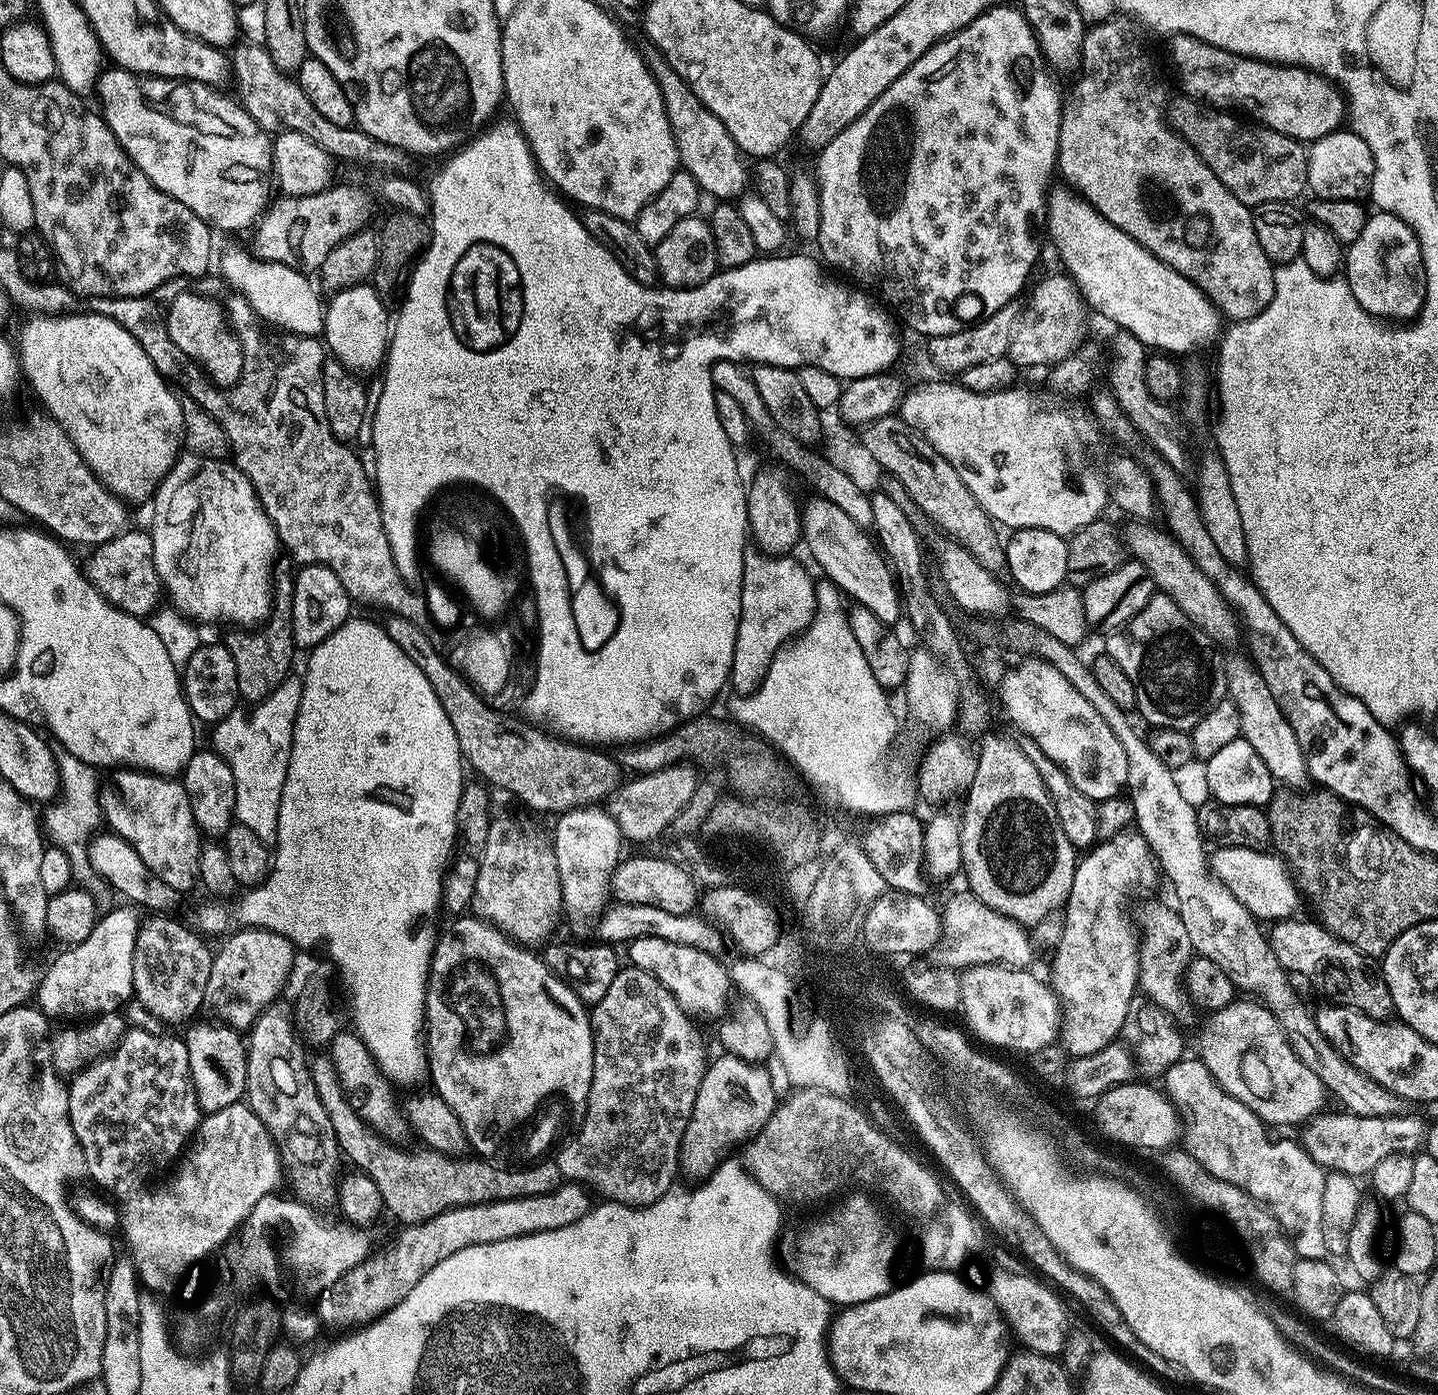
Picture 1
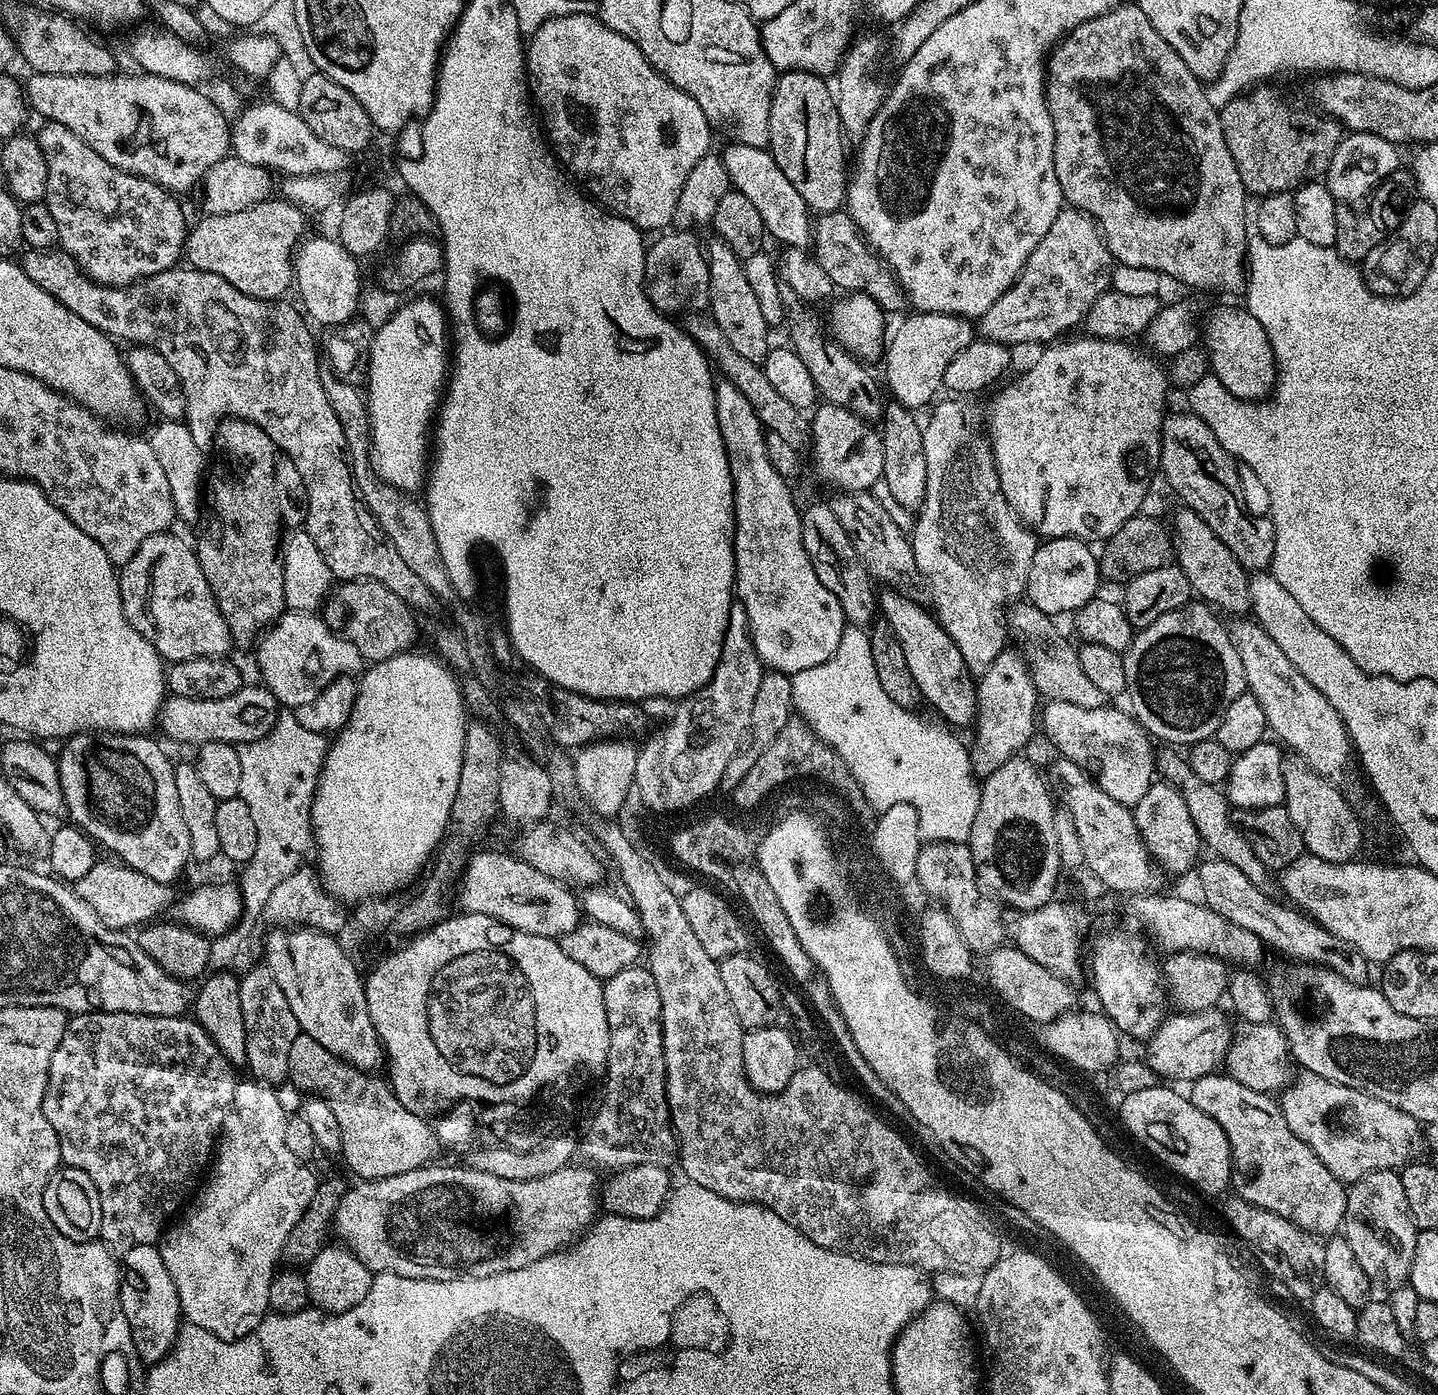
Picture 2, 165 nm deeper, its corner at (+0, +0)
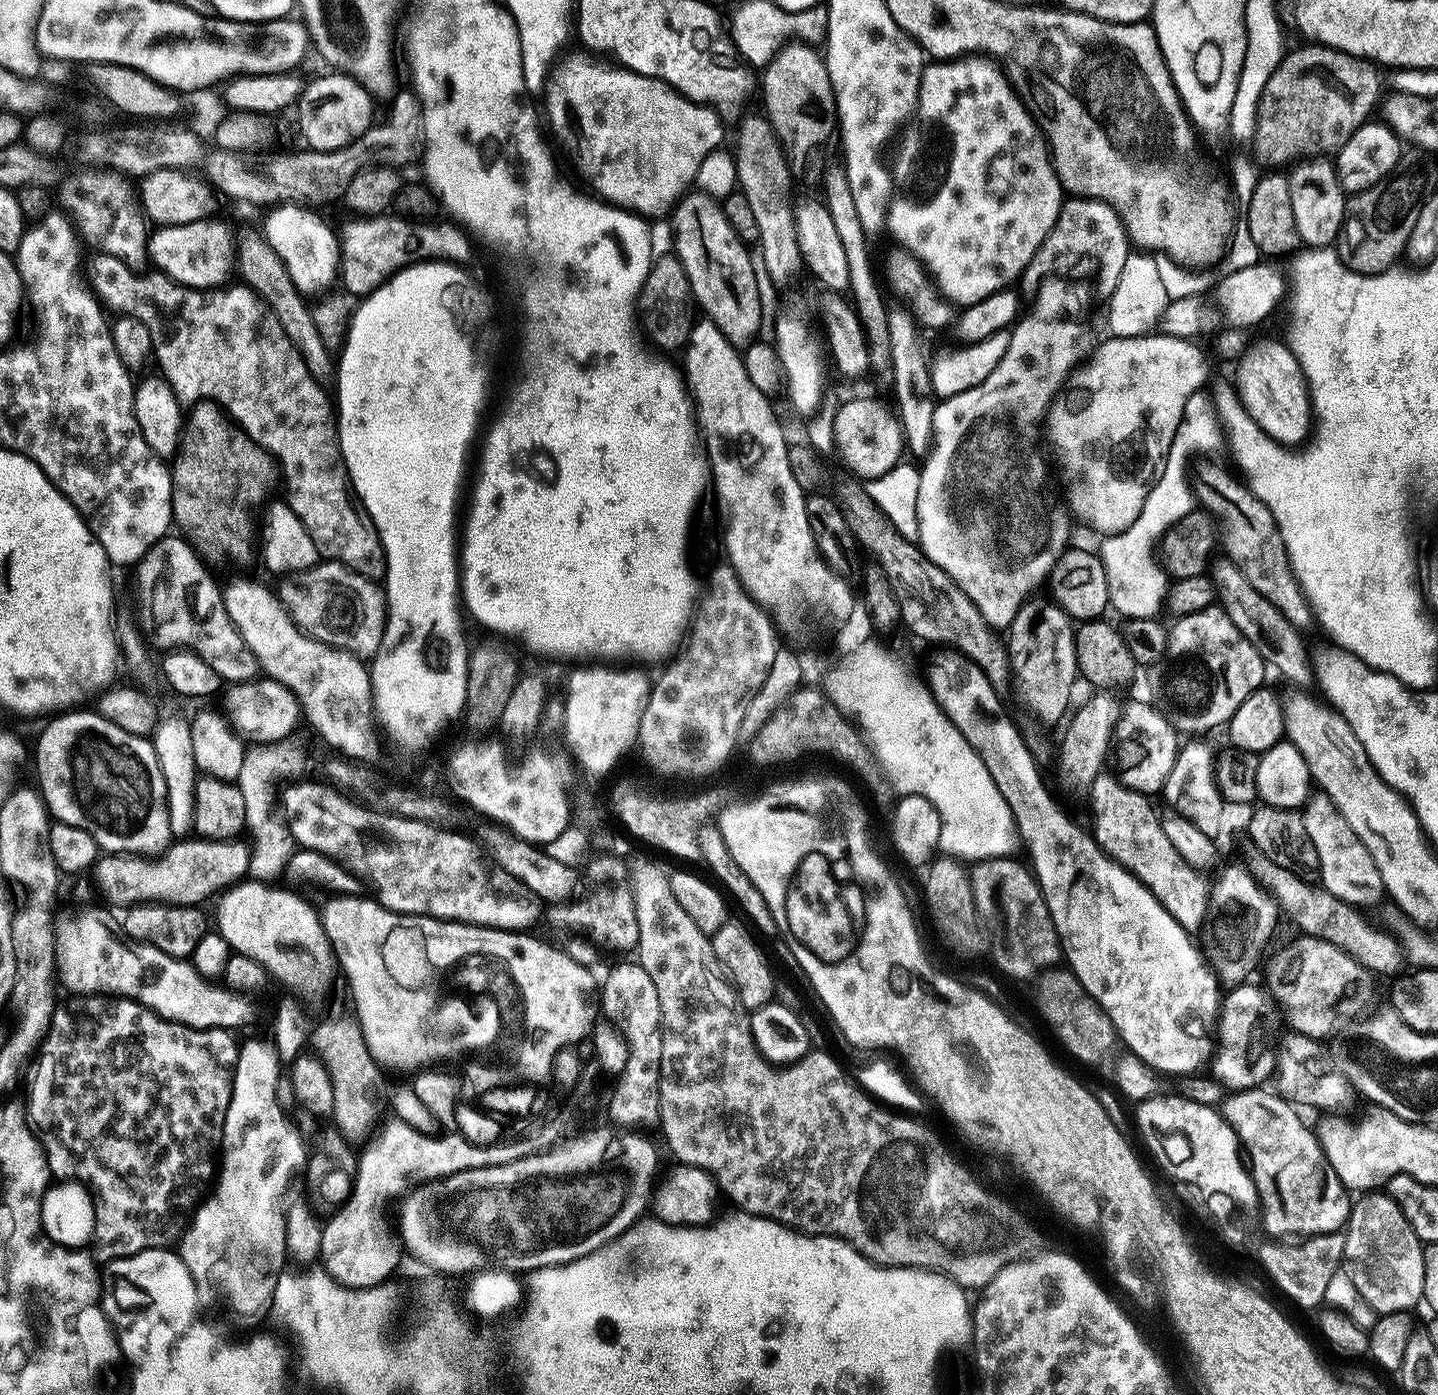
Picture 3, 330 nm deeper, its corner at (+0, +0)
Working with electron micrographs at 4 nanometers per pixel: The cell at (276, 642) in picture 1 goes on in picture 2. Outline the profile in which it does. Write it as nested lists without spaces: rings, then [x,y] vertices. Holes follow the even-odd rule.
[[[235,418],[221,420],[218,429],[218,444],[219,447],[224,447],[236,459],[236,476],[216,476],[213,478],[212,512],[216,515],[216,529],[209,536],[202,537],[198,542],[195,541],[194,551],[198,562],[202,566],[202,574],[206,574],[206,582],[218,602],[218,610],[222,610],[222,618],[230,630],[233,645],[237,649],[248,647],[248,649],[251,649],[259,641],[262,633],[271,628],[286,611],[284,602],[284,542],[289,533],[299,529],[304,523],[304,518],[308,511],[308,491],[302,482],[302,474],[298,474],[298,466],[294,466],[292,459],[276,445],[274,438],[270,438],[270,434],[266,434],[266,430],[262,430],[254,422]]]

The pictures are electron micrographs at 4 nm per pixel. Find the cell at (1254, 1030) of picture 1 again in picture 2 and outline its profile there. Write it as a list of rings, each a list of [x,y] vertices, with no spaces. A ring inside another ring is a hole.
[[[1301,1071],[1299,1075],[1278,1096],[1286,1126],[1290,1126],[1290,1130],[1294,1130],[1294,1134],[1318,1154],[1322,1166],[1326,1166],[1341,1184],[1350,1185],[1374,1170],[1399,1170],[1419,1157],[1416,1155],[1420,1152],[1420,1144],[1422,1148],[1422,1125],[1413,1116],[1390,1106],[1390,1102],[1382,1102],[1357,1088],[1335,1084],[1313,1072]]]

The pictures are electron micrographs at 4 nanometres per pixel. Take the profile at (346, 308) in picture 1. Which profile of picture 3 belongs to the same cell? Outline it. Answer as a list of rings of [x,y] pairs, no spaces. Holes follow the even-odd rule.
[[[281,204],[273,207],[264,220],[262,235],[282,258],[294,286],[302,294],[323,293],[337,283],[340,270],[340,241],[337,233],[328,226],[311,207],[299,204]]]

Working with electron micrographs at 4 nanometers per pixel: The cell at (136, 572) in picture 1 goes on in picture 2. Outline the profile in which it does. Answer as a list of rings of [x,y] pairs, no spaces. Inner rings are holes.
[[[172,530],[146,538],[130,562],[119,569],[118,579],[122,610],[130,626],[155,646],[165,661],[189,660],[195,656],[224,658],[228,651],[233,651],[232,635],[206,582],[206,574],[202,574],[193,545],[175,536]]]

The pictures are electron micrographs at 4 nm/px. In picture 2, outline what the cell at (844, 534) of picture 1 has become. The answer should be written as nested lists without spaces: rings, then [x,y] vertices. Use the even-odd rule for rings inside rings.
[[[884,590],[878,596],[878,608],[882,618],[894,630],[902,651],[906,654],[906,666],[914,674],[921,697],[929,700],[946,719],[947,723],[971,725],[976,718],[976,684],[974,677],[964,667],[964,659],[958,646],[946,634],[931,611],[915,604],[910,596],[895,590]]]

